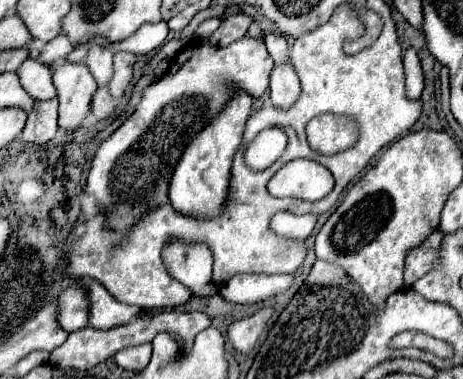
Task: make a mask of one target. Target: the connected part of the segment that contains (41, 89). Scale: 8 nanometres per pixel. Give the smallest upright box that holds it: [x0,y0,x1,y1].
[17,58,57,100]

